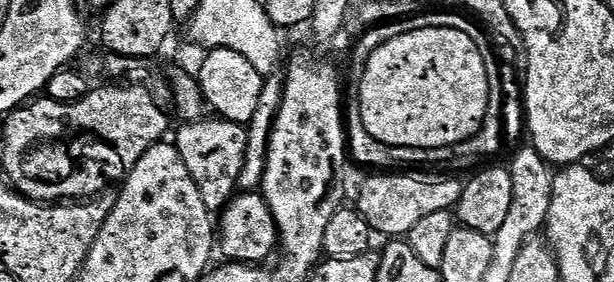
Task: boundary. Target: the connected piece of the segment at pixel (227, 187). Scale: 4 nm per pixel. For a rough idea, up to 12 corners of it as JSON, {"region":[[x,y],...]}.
{"region":[[189,121],[175,145],[211,213],[237,191],[247,133]]}

